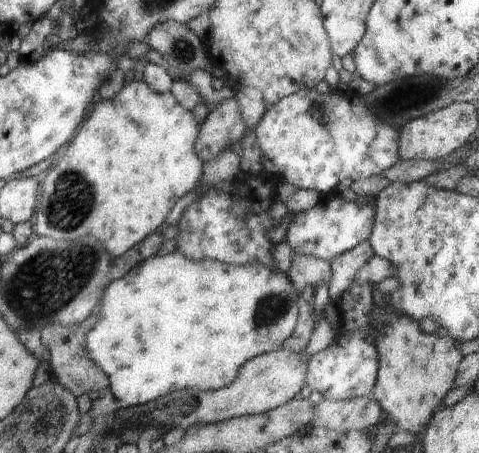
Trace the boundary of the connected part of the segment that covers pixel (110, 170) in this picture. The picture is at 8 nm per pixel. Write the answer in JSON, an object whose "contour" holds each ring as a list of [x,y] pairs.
{"contour":[[[144,80],[126,83],[112,101],[99,99],[83,123],[64,157],[42,172],[42,196],[37,213],[34,213],[32,231],[38,241],[76,241],[80,237],[94,237],[105,245],[112,257],[125,256],[134,245],[141,244],[148,233],[161,231],[175,203],[200,183],[203,162],[195,153],[199,124],[174,95],[158,95]]]}

